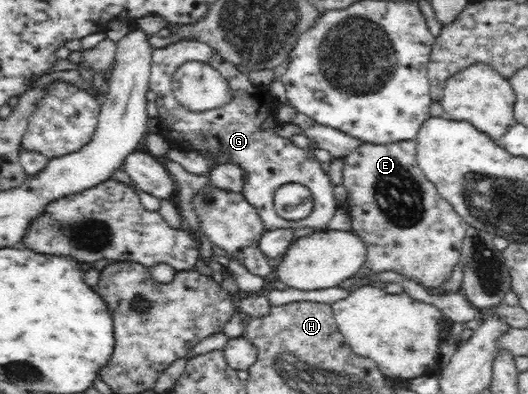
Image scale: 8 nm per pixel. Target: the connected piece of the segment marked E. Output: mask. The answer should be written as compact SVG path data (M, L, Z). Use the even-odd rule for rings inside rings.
M403 140L390 144L364 142L344 158L342 183L346 187L345 208L352 219L351 231L362 239L366 246L366 266L371 276L395 272L427 289L443 285L451 277L458 263L461 245L468 223L441 197L433 182L426 178L418 166L416 142Z

